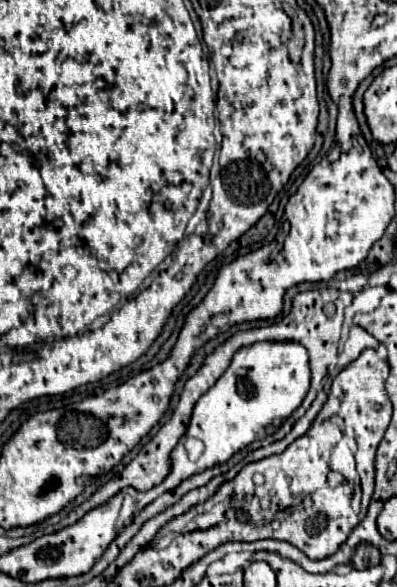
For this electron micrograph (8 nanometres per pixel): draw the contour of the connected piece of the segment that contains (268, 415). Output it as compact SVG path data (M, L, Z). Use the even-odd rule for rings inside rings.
M257 342L253 346L241 348L225 374L199 398L187 434L205 442L205 452L197 462L189 462L187 476L169 476L159 486L141 492L141 508L153 502L167 490L173 490L181 480L199 474L215 464L227 462L235 452L251 444L253 440L263 440L267 434L275 432L269 428L273 418L283 422L291 416L295 408L301 406L309 390L309 356L307 350L297 342Z

